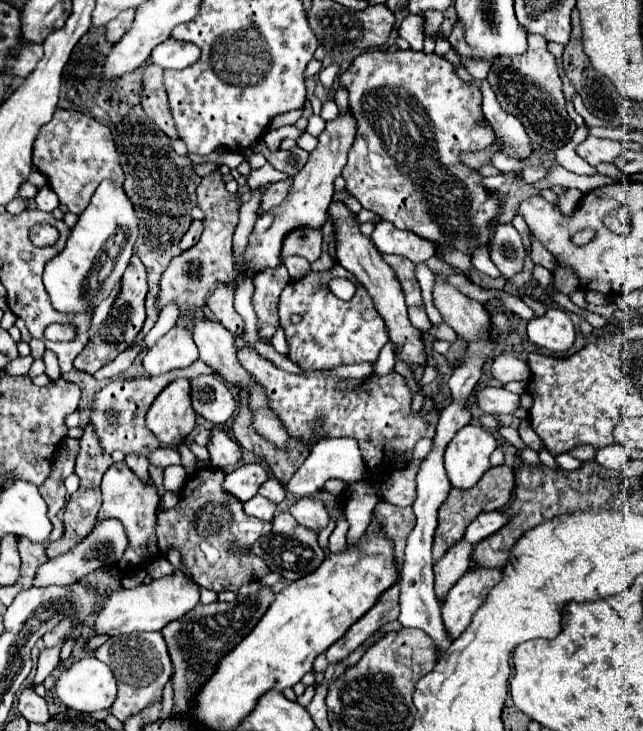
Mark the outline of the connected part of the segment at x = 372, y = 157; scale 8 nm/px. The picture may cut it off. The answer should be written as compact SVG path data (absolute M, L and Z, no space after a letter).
M367 50L363 54L359 54L351 66L341 74L341 84L347 86L349 90L349 108L359 124L359 140L355 140L355 144L351 146L349 152L349 162L343 168L343 178L347 182L347 190L361 202L361 206L365 210L375 212L381 220L395 220L397 228L405 228L405 230L413 230L417 236L431 240L439 250L445 248L455 248L461 250L465 254L473 254L475 250L479 250L481 246L489 244L489 236L493 232L493 220L497 220L499 216L499 192L487 190L483 186L483 176L465 166L461 162L461 154L463 152L475 152L475 150L483 150L487 144L493 142L495 132L491 128L491 124L485 120L483 110L481 110L481 92L477 86L471 86L467 82L463 82L457 74L455 74L455 66L449 64L445 58L439 58L435 54L423 54L423 52L415 52L415 50L395 50L395 52L385 52L385 50Z

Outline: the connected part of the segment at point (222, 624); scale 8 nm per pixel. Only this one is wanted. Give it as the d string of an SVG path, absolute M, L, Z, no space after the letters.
M269 588L251 594L251 596L237 596L237 600L223 604L213 602L209 606L199 604L195 610L187 612L183 620L175 620L163 628L163 636L167 640L171 660L173 660L173 688L175 688L175 706L173 712L185 712L189 708L189 700L193 692L199 690L201 684L215 672L219 660L233 650L257 624L257 620L265 614L269 604L273 602L273 592Z

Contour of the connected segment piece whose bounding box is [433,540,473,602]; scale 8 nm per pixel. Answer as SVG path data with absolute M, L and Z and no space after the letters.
M461 540L459 544L451 546L449 552L435 562L433 572L435 572L435 594L439 602L447 600L447 592L453 588L453 584L465 574L469 568L469 554L473 552L473 546Z

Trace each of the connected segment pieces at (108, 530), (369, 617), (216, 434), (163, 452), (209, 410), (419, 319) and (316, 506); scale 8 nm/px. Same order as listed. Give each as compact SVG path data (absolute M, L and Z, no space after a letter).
M103 520L103 522L97 522L93 532L79 544L75 546L75 550L67 552L67 554L61 554L57 558L51 558L47 560L39 570L37 570L37 578L35 578L35 584L33 586L69 586L73 582L79 582L81 578L85 578L89 572L93 572L97 566L103 566L103 564L115 564L119 560L119 556L123 554L127 546L127 536L123 532L123 526L119 524L119 520Z
M399 580L389 588L385 590L377 604L365 612L345 634L343 638L339 638L327 652L327 660L329 664L333 662L341 662L343 658L347 658L355 648L359 648L375 630L379 630L383 624L391 622L391 620L397 620L399 616Z
M219 426L209 428L207 450L209 450L209 456L211 456L209 462L215 468L231 468L237 460L241 460L241 448Z
M157 448L153 454L147 456L151 464L157 466L171 466L171 464L181 464L181 454L175 448Z
M197 376L191 380L193 408L213 424L225 424L235 412L235 396L217 376Z
M411 306L411 308L409 308L409 320L411 320L421 332L429 332L429 328L433 326L431 320L427 318L427 314L425 314L423 308L415 308L415 306Z
M301 498L289 508L289 512L295 516L295 520L299 524L313 530L315 534L319 534L329 524L329 514L327 514L323 502L317 498Z

